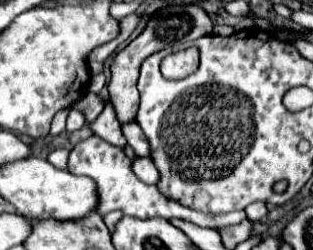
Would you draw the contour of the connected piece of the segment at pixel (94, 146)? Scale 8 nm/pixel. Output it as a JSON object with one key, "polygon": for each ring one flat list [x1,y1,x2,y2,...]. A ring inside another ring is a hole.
{"polygon":[[90,136,82,142,78,142,68,158,68,172,76,174,76,176,90,176,96,182,96,192,98,192,98,204,96,204,96,214,104,216,112,210,120,210,126,216,134,216,134,218,182,218,188,220,196,226,202,228,224,228,224,226,232,226,238,224,246,218,246,212,228,212,228,214,204,214,198,210,192,210,188,206,182,206,170,198,166,198,156,186,146,186,144,182,140,182,140,178,134,174,132,170,132,160,124,154,122,148,108,144,106,140,98,138,98,136],[96,168,96,170,90,170]]}

